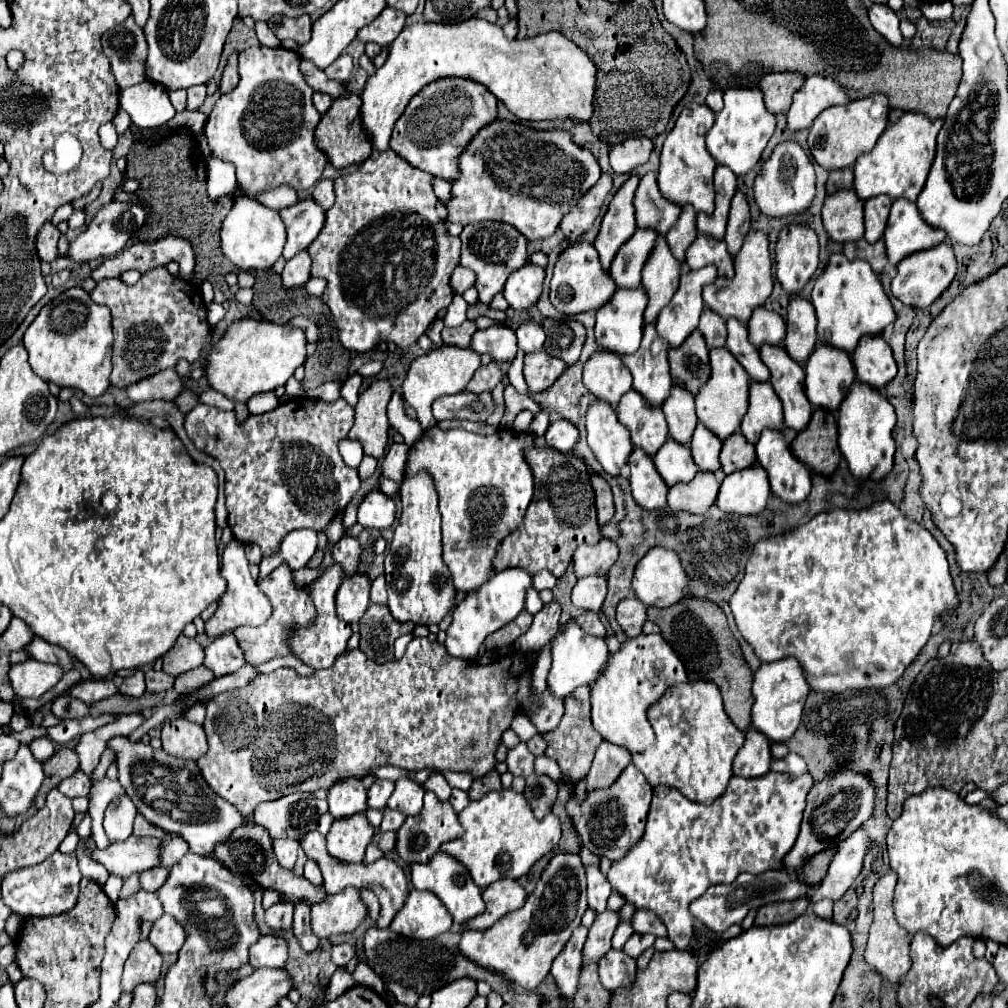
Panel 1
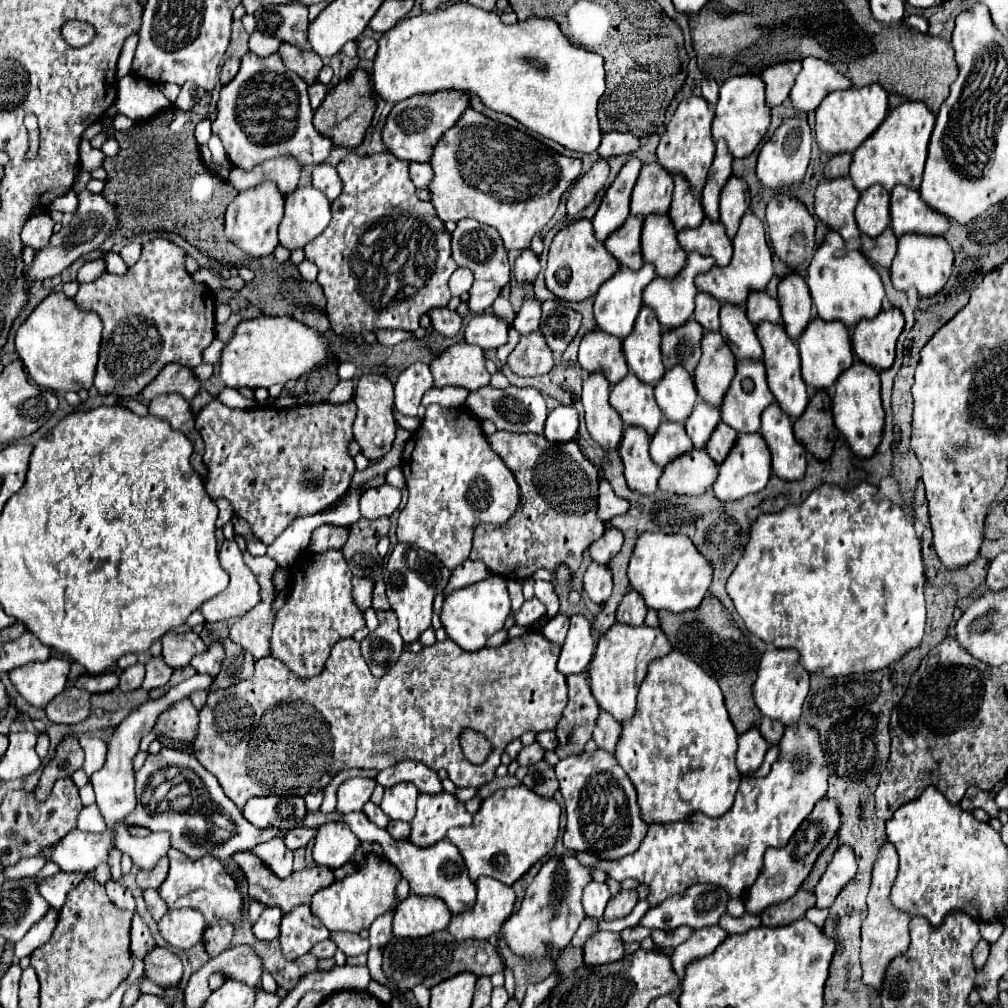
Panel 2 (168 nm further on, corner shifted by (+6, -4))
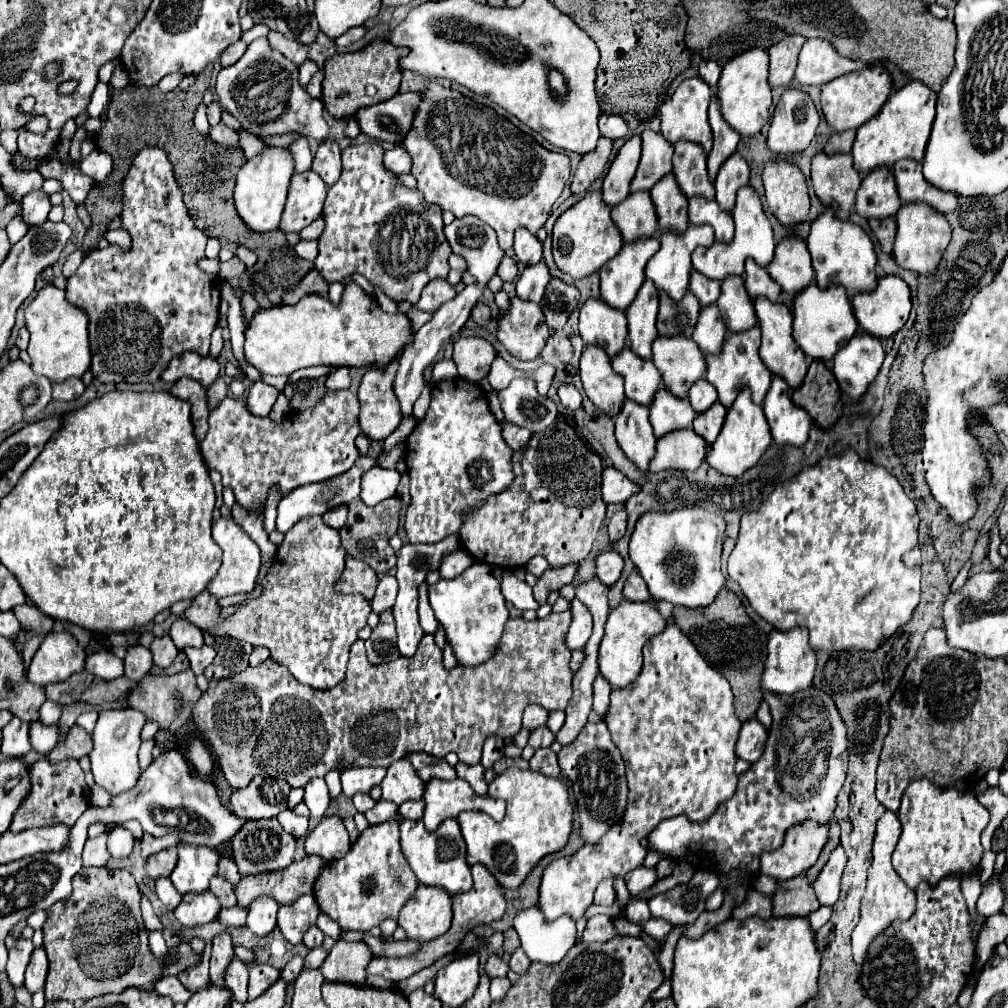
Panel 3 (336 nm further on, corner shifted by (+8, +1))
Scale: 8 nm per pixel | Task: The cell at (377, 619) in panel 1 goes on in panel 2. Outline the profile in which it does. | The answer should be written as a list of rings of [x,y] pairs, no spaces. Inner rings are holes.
[[[379,611],[379,629],[369,633],[361,643],[361,653],[375,677],[383,677],[403,653],[403,639],[397,631],[393,611]]]

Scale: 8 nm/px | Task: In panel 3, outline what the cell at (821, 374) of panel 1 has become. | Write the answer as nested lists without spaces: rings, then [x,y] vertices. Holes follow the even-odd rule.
[[[815,282],[803,290],[793,302],[793,338],[811,360],[831,362],[833,356],[845,346],[857,332],[857,320],[853,316],[853,306],[843,288],[817,288]]]

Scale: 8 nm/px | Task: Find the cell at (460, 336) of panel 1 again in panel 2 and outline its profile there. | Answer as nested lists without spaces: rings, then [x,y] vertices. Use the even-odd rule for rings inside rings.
[[[435,307],[435,309],[431,309],[427,315],[431,317],[433,329],[435,329],[437,333],[445,335],[445,337],[453,337],[453,335],[457,335],[459,329],[461,329],[461,321],[463,321],[463,319],[459,317],[459,313],[451,311],[451,309],[447,309],[447,307]]]

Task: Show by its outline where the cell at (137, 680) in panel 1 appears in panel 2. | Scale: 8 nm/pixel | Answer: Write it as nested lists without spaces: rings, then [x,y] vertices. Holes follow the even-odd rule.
[[[135,663],[135,665],[131,665],[129,669],[125,669],[125,671],[121,673],[119,689],[123,689],[123,691],[133,691],[133,689],[141,687],[143,677],[145,677],[145,665],[143,665],[143,663]]]

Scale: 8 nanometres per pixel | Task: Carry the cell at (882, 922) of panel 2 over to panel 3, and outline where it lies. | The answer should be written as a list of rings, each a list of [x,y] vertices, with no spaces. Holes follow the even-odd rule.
[[[885,812],[875,830],[875,842],[873,842],[873,864],[869,868],[869,880],[867,880],[867,890],[861,902],[861,920],[857,928],[853,930],[853,960],[857,966],[865,962],[865,952],[869,950],[869,944],[889,928],[889,924],[909,920],[915,912],[915,892],[903,884],[903,880],[897,876],[897,872],[891,866],[891,854],[897,846],[897,840],[901,836],[901,824],[895,812]]]

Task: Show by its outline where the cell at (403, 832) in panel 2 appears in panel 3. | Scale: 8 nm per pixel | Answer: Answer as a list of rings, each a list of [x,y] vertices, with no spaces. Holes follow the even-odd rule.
[[[419,800],[419,802],[405,802],[405,804],[399,806],[399,814],[401,814],[405,820],[421,820],[423,808],[425,808],[423,800]]]

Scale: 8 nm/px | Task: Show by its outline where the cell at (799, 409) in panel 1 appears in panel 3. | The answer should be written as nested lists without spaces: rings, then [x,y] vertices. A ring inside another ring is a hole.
[[[757,298],[755,302],[755,314],[759,318],[759,326],[761,326],[761,360],[763,364],[771,370],[771,374],[781,376],[791,388],[797,388],[797,384],[801,384],[801,380],[805,380],[805,372],[809,368],[809,358],[803,356],[801,348],[797,348],[795,340],[793,340],[793,314],[785,304],[773,304],[765,298]]]

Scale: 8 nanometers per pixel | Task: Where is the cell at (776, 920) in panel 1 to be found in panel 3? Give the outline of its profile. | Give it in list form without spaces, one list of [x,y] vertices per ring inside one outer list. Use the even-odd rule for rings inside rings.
[[[795,876],[791,880],[779,882],[773,894],[773,916],[807,916],[811,910],[817,910],[819,902],[815,898],[813,886],[807,878]]]

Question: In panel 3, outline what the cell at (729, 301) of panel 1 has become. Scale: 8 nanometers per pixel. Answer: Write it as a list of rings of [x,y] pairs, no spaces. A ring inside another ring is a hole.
[[[745,186],[737,192],[737,204],[733,210],[733,218],[735,218],[735,238],[731,244],[715,242],[711,248],[695,248],[693,250],[693,256],[691,256],[693,268],[711,280],[723,282],[729,276],[743,276],[747,258],[753,258],[755,264],[763,266],[763,268],[769,266],[773,260],[773,254],[775,254],[773,230],[771,230],[771,224],[763,212],[757,192],[751,186]]]

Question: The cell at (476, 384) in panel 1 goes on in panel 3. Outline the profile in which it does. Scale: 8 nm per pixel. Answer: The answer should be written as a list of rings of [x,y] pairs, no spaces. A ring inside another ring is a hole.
[[[425,384],[421,396],[417,398],[417,402],[415,402],[415,406],[413,406],[413,414],[415,414],[417,420],[421,420],[421,416],[425,416],[427,408],[429,408],[429,398],[431,398],[431,386]]]

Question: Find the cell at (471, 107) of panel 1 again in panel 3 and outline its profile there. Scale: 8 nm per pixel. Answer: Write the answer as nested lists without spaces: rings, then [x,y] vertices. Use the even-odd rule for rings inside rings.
[[[419,92],[395,94],[393,98],[379,102],[369,108],[361,108],[355,118],[361,126],[361,132],[375,138],[401,144],[405,132],[413,128],[413,112],[421,102]]]

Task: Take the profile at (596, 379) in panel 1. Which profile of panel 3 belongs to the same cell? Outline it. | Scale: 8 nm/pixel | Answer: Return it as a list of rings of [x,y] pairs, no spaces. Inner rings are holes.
[[[591,298],[581,308],[579,334],[585,346],[603,346],[607,356],[613,358],[625,348],[627,318],[623,312],[609,308],[603,300]]]

